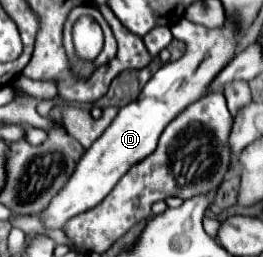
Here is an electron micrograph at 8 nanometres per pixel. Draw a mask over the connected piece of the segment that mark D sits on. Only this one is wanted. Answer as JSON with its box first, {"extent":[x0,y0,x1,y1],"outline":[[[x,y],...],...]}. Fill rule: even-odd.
{"extent":[39,19,237,229],"outline":[[[181,19],[171,27],[171,33],[175,39],[187,45],[185,55],[177,61],[165,63],[143,87],[137,101],[119,109],[111,127],[105,129],[105,133],[81,155],[73,175],[39,217],[45,229],[63,229],[71,217],[101,203],[131,165],[143,161],[155,151],[159,135],[171,123],[171,119],[195,103],[205,93],[205,87],[209,87],[213,75],[217,75],[217,71],[221,71],[221,67],[225,67],[225,63],[229,63],[229,59],[235,55],[237,31],[229,27],[229,21],[221,29],[207,29]]]}

